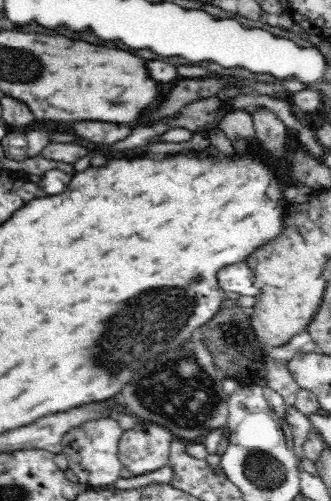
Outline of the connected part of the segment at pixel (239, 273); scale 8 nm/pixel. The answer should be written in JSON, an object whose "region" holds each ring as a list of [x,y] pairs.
{"region":[[[246,261],[231,263],[220,268],[216,274],[219,286],[226,291],[234,291],[240,295],[258,295],[261,290],[254,285],[255,275]]]}

